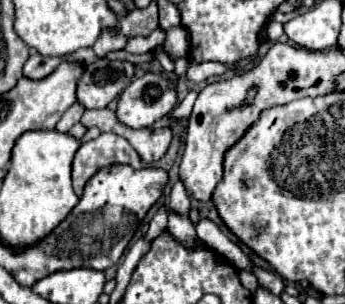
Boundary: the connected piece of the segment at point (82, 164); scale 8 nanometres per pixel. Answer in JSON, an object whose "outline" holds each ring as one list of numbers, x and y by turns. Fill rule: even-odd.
{"outline":[[100,133,100,137,82,143,72,163,72,183,76,195,82,195,82,187,96,171,112,163,128,163,134,169,142,169,142,161,134,147,116,133]]}

